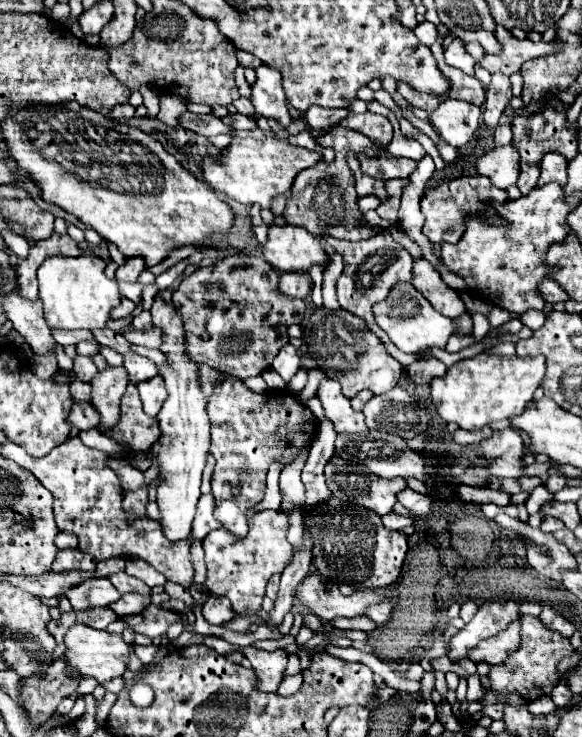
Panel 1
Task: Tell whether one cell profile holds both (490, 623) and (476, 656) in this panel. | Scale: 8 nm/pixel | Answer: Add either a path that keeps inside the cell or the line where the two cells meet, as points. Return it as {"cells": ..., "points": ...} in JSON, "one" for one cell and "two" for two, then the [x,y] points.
{"cells":"two","points":[[467,658],[469,651],[477,647],[482,640],[497,636],[500,632],[506,630],[511,621],[520,618]]}

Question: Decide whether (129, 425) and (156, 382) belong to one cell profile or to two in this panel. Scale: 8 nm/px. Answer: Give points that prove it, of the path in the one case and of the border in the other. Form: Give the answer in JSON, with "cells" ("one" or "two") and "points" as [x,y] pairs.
{"cells":"two","points":[[137,385],[139,395],[141,398],[141,403],[143,404],[144,412],[146,412],[146,414],[150,415],[152,418],[157,418]]}

